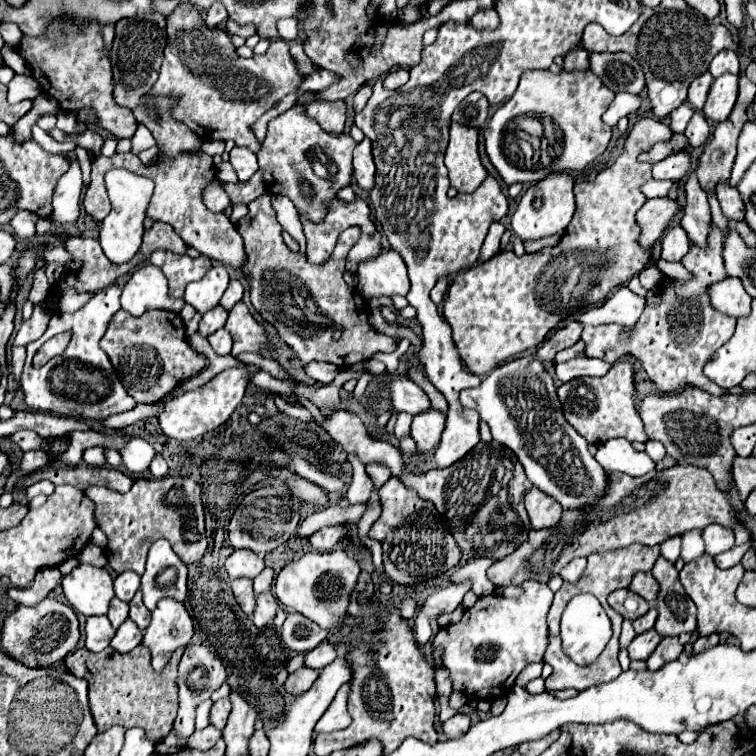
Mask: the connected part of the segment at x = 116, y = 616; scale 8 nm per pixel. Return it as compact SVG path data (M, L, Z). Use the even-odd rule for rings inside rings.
M114 597L114 599L112 599L112 603L110 603L108 619L110 619L112 627L114 627L114 629L118 629L118 627L128 619L128 603L124 603L124 601L120 601L118 597Z

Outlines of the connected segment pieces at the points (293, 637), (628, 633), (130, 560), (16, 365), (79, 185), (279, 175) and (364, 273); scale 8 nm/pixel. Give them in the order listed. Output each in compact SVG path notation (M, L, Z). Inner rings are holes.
M292 611L282 625L282 641L288 649L298 653L308 653L328 639L328 631L306 619L304 615Z
M624 621L622 623L622 635L620 635L620 647L626 649L628 643L632 643L634 637L636 637L636 633L634 633L634 627L632 627L632 621Z
M162 477L162 479L136 479L128 493L118 493L108 487L90 487L84 491L96 503L96 521L108 535L106 557L116 573L134 571L144 573L146 553L150 545L164 537L170 541L174 553L186 563L196 563L204 555L208 541L204 535L204 503L202 489L190 477Z
M12 347L12 369L14 369L16 381L20 381L20 377L22 377L24 359L26 359L26 351L22 347Z
M78 159L70 163L72 167L64 177L60 177L60 183L56 185L56 197L54 197L54 211L52 221L54 223L76 223L80 219L80 199L83 189L83 179Z
M292 107L286 113L278 115L268 123L268 135L258 153L258 163L264 173L266 189L272 195L286 195L292 199L300 215L308 217L312 223L324 221L328 213L328 203L336 199L342 187L348 187L352 181L352 151L356 141L348 133L340 133L340 137L322 131L312 119L308 119L302 107ZM298 177L308 179L314 185L316 199L312 203L304 201L298 189Z
M382 251L380 257L360 263L356 289L364 299L408 295L410 279L406 275L404 259L396 251Z

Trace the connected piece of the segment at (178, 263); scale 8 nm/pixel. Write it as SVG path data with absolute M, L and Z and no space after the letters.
M154 251L150 263L160 267L168 279L168 295L174 299L184 297L184 287L190 281L198 281L212 267L212 261L204 255L192 259L188 255L178 255L170 251Z

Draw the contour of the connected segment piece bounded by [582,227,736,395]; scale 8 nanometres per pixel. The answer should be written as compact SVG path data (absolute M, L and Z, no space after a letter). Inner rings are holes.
M714 227L708 237L708 251L700 251L696 245L692 245L692 251L682 259L682 265L694 273L692 281L668 281L666 283L666 295L658 307L644 309L638 323L632 327L634 333L630 339L622 339L620 331L622 327L612 325L586 325L582 331L582 341L586 343L586 355L588 357L600 357L608 363L618 361L622 355L636 357L648 377L656 383L656 387L670 395L678 393L688 385L700 387L712 395L724 395L726 389L718 387L704 375L704 365L708 359L716 353L718 347L722 347L736 329L736 319L728 315L720 315L716 309L712 309L706 287L724 279L724 257L722 257L722 231Z

